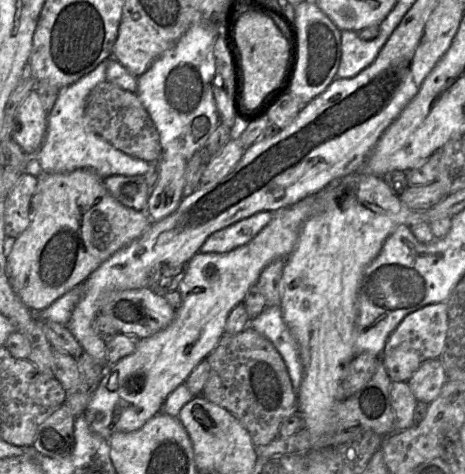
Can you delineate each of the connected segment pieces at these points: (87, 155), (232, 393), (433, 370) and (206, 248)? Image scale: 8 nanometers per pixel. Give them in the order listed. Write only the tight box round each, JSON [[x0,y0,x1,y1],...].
[[36,61,149,176],[201,326,298,448],[407,359,447,404],[199,212,273,253]]

